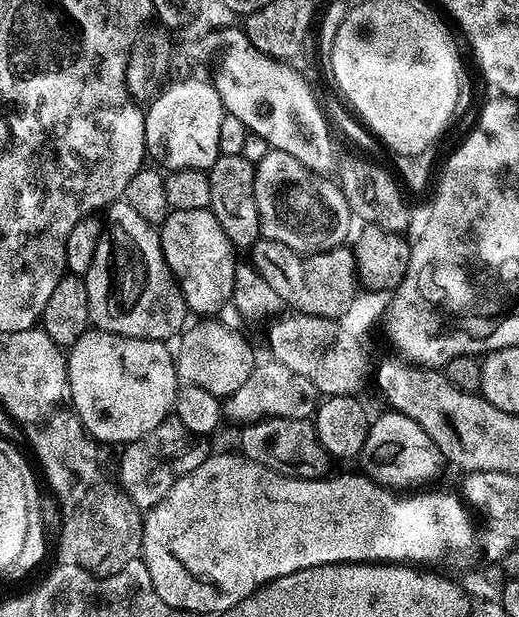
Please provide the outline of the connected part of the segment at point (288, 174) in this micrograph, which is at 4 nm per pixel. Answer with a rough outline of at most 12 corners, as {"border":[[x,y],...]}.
{"border":[[293,155],[255,166],[259,232],[298,253],[332,248],[331,213]]}

